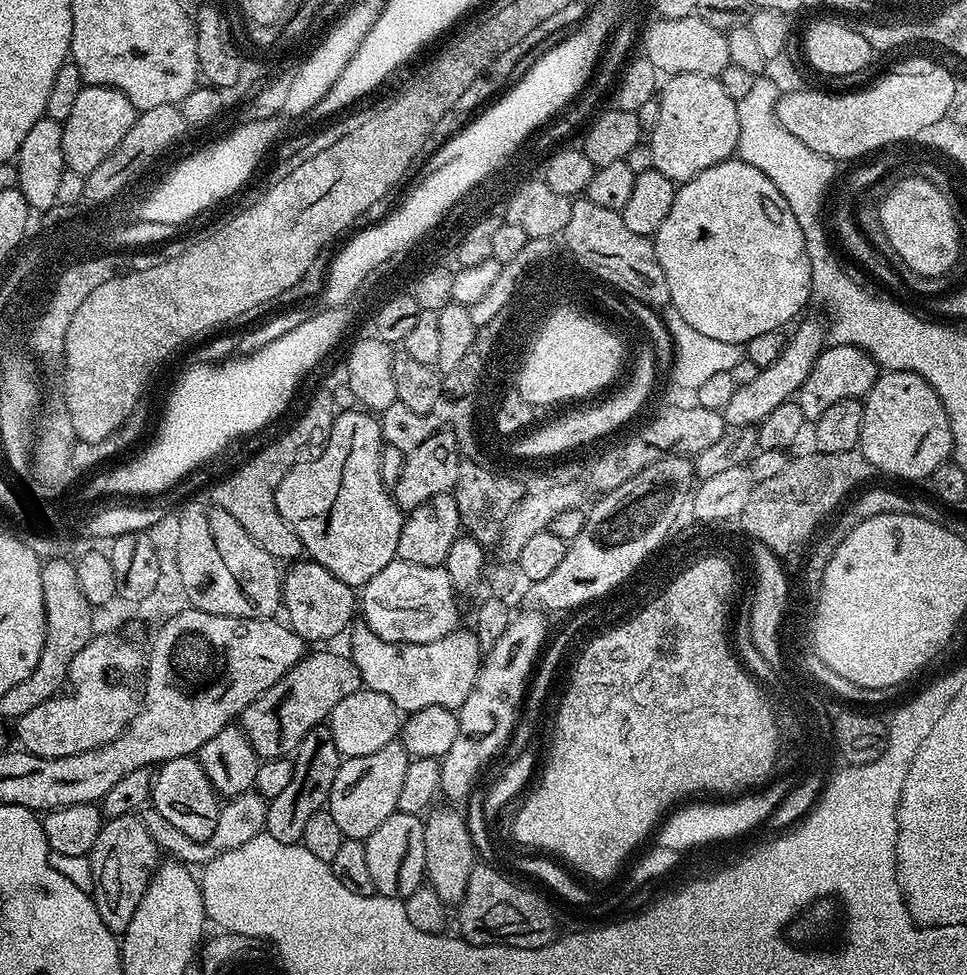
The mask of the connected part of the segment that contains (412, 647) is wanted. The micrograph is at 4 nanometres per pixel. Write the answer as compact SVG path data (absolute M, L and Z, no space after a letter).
M360 622L351 629L351 636L350 657L358 668L363 687L386 694L386 698L390 698L401 713L411 714L426 706L459 710L470 690L474 690L482 663L475 631L457 630L446 634L446 638L438 638L438 642L395 644L378 638L374 630Z

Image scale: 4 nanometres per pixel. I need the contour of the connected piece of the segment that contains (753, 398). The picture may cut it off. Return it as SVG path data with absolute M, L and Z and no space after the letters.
M816 320L799 324L795 325L796 333L787 337L784 355L778 358L778 362L774 362L774 366L762 368L758 378L754 378L754 382L734 390L734 395L731 396L730 402L726 402L722 413L728 428L759 426L777 406L782 406L782 402L793 399L799 393L802 382L806 382L806 374L810 374L818 354L826 347L826 340L822 335L822 324Z

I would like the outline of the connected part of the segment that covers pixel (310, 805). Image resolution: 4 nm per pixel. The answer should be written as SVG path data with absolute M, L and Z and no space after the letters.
M321 723L302 738L297 746L292 765L294 774L290 783L278 798L274 798L268 805L264 827L267 835L278 838L278 842L299 844L303 838L306 822L315 812L323 809L330 798L330 790L334 786L334 774L338 774L341 762L338 746L334 746L334 734L330 734L327 723Z

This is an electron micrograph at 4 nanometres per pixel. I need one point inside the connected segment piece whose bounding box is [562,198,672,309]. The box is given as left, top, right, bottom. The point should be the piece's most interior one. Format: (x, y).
(626, 262)

